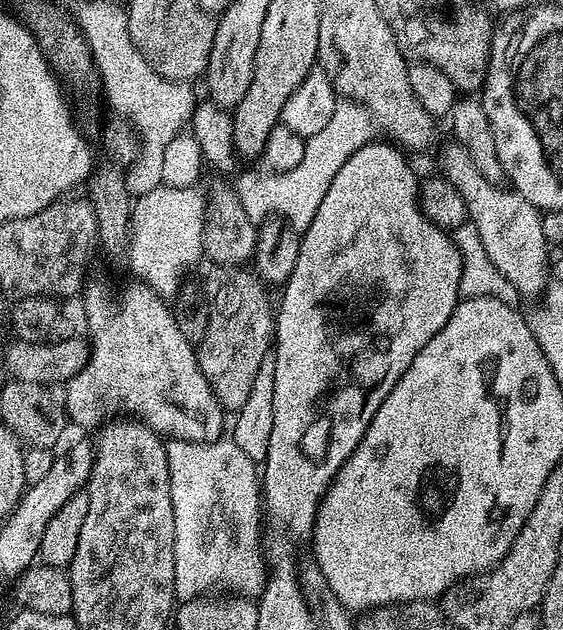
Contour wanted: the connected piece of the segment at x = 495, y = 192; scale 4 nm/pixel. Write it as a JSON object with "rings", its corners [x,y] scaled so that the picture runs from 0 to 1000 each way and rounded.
{"rings":[[[805,222],[799,232],[785,235],[780,276],[801,292],[808,292],[815,311],[822,311],[822,324],[829,324],[829,337],[833,338],[831,351],[849,365],[858,392],[872,410],[872,417],[879,419],[879,425],[915,454],[925,470],[934,475],[936,471],[950,471],[948,475],[952,475],[963,465],[959,460],[968,454],[968,435],[972,441],[972,386],[964,375],[963,335],[943,325],[917,302],[899,298],[881,289],[865,287],[858,273],[851,273],[851,267],[844,263],[844,254],[837,254],[829,235],[819,230],[817,224]]]}

